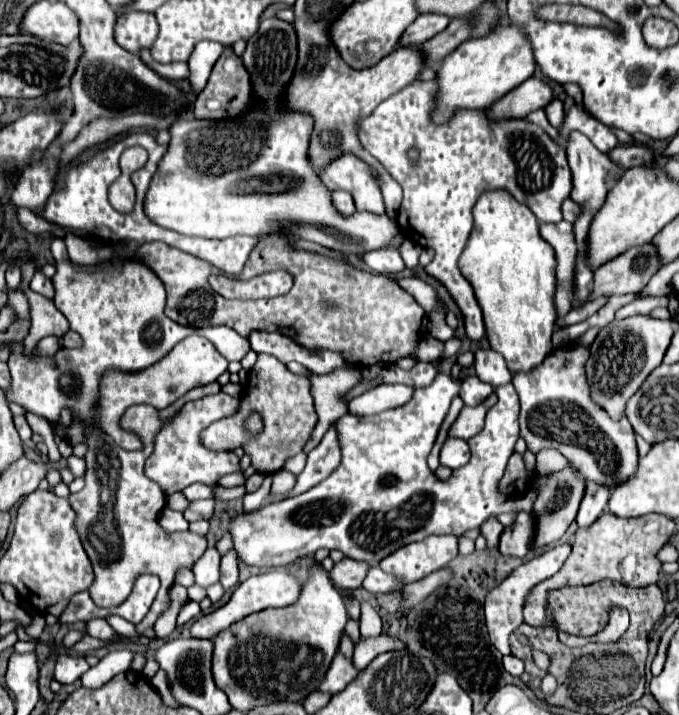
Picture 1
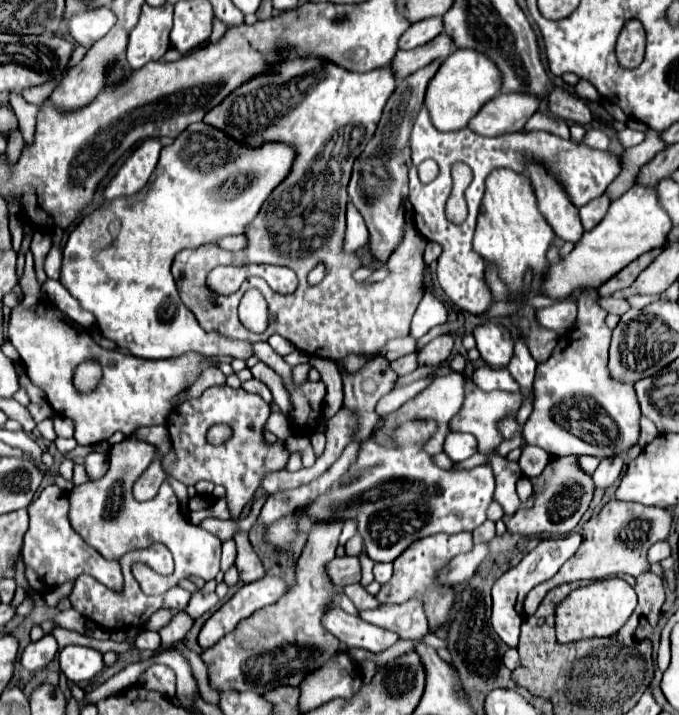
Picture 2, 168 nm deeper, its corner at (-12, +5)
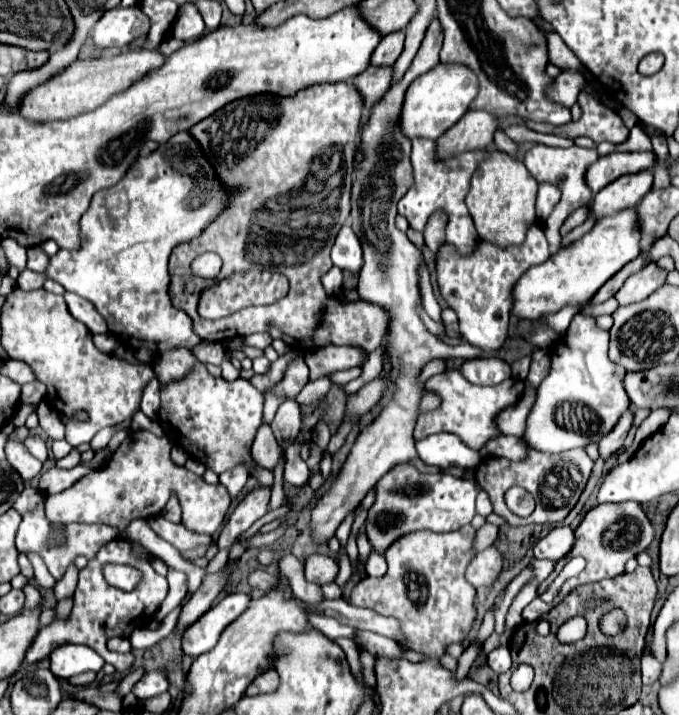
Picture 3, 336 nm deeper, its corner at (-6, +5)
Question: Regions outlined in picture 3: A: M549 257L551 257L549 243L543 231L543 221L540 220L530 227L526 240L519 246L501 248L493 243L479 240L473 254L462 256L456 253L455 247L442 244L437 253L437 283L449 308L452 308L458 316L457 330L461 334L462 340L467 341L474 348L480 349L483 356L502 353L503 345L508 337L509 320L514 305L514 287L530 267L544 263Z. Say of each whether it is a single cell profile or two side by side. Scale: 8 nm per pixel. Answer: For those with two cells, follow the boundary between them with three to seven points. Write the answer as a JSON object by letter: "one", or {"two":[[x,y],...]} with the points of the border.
{"A":"one"}

